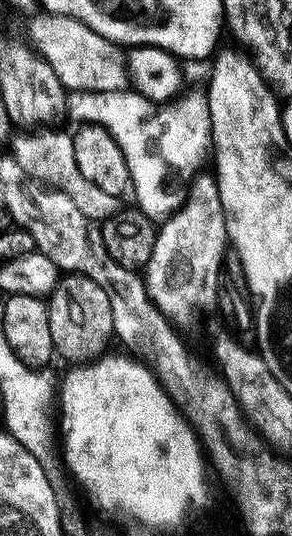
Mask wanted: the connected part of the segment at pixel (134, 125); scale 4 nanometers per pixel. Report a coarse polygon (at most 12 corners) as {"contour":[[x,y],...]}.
{"contour":[[71,92],[128,163],[137,208],[161,223],[211,152],[199,95],[178,117],[141,94]]}

